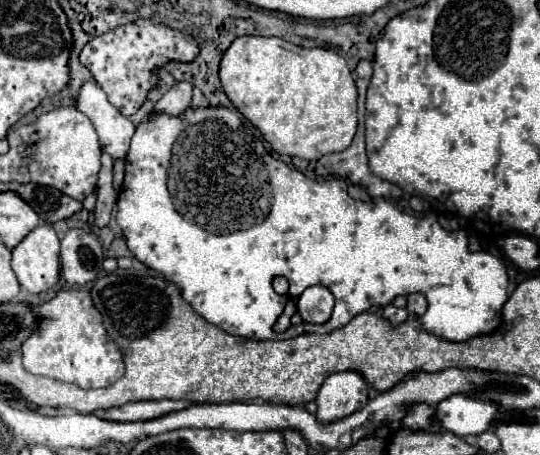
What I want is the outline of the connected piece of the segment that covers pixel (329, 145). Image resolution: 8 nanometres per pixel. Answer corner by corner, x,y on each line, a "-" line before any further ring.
239,36
233,40
233,44
225,50
223,54
223,60
221,60
221,66
219,66
219,78
221,78
221,86
227,94
227,98
233,102
233,106
263,134
263,138
269,142
269,146
283,154
283,156
297,156
297,158
305,158
305,160
319,160
321,156
325,154
331,154
331,152
341,152
345,150
353,136
355,136
355,130
357,130
357,88
355,88
355,80
353,80
353,74
347,66
347,62
343,60
343,56
331,52
331,50
325,50
325,48
301,48
301,46
295,46
283,38
263,38
263,36

